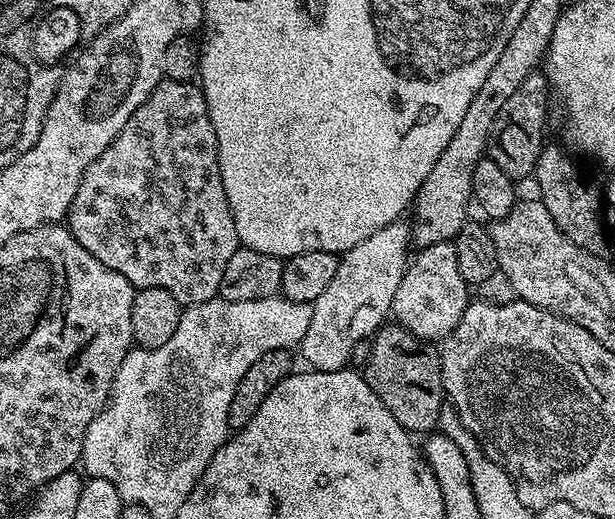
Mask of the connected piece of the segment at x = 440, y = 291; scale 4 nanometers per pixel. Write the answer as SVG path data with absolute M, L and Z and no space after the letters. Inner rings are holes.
M447 240L435 242L420 249L406 268L403 282L399 282L399 290L395 290L391 316L420 340L440 342L455 330L455 326L459 326L459 318L463 318L463 310L471 299L469 292L470 285L466 284L463 274L459 274L453 243Z

